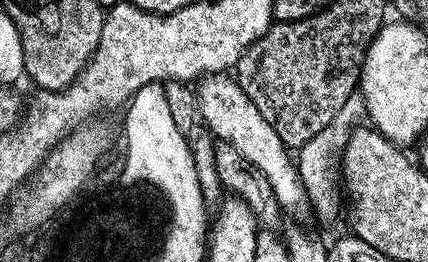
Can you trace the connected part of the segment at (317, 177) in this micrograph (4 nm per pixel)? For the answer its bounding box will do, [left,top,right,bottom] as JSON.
[298,91,367,231]

